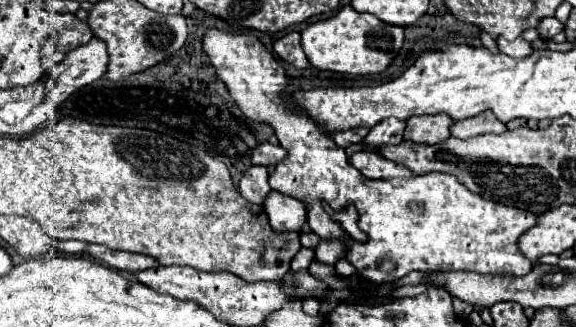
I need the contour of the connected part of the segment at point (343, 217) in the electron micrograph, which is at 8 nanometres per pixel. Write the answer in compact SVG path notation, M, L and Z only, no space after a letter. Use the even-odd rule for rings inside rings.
M350 204L341 211L335 211L335 213L331 213L331 215L335 215L333 221L337 221L337 223L341 225L341 229L343 229L353 241L359 241L359 243L365 243L365 241L367 241L367 235L359 229L359 214L353 204Z

